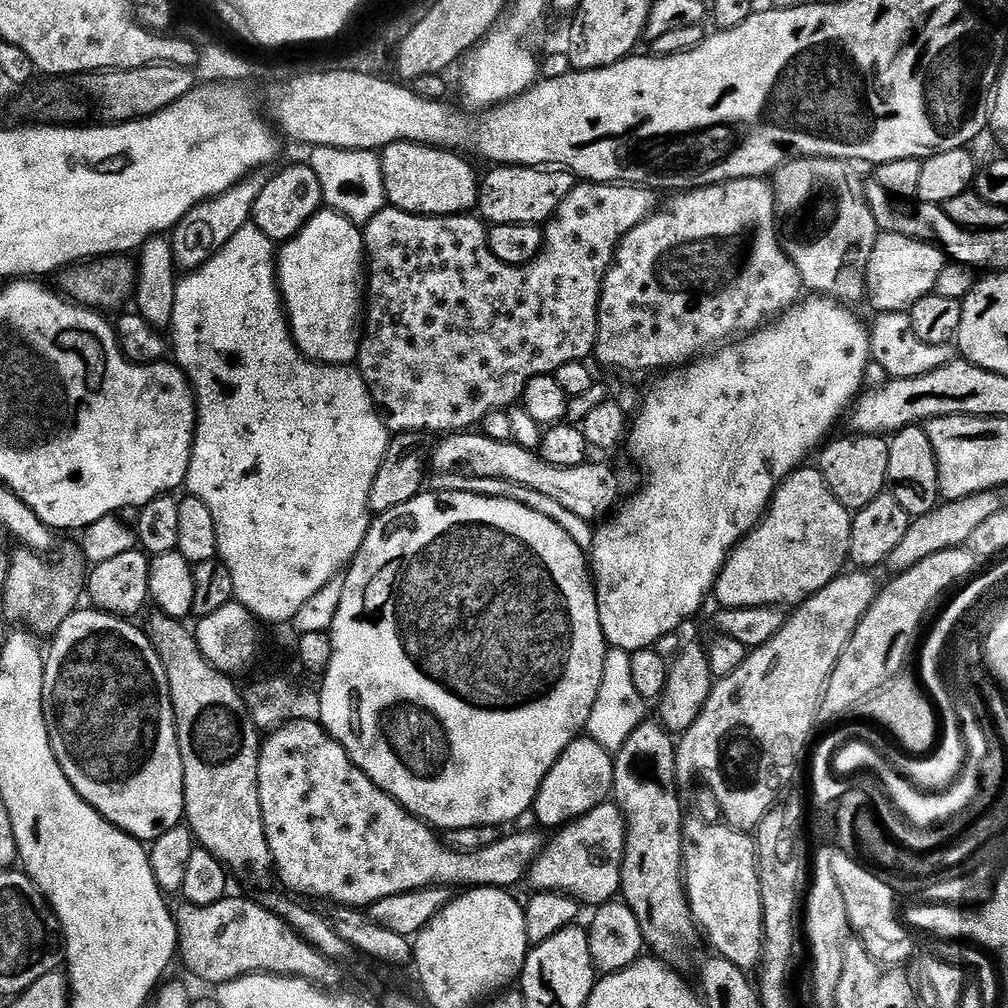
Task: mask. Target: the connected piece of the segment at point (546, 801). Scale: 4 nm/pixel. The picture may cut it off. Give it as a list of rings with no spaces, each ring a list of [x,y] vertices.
[[[579,736],[572,740],[555,766],[548,771],[535,798],[532,814],[542,824],[540,826],[553,830],[562,828],[605,803],[612,792],[614,764],[613,755],[591,737]]]

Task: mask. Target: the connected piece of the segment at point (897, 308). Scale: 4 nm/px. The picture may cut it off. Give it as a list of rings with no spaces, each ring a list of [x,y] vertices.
[[[880,232],[874,242],[874,254],[870,254],[868,267],[868,292],[874,300],[875,311],[908,312],[923,296],[933,295],[945,263],[946,257],[936,244],[893,232]]]

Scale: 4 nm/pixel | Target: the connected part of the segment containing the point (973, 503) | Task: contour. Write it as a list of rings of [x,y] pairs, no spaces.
[[[979,492],[961,500],[941,503],[933,512],[915,517],[908,525],[906,538],[902,538],[898,550],[894,550],[890,561],[891,567],[896,567],[896,570],[912,568],[918,562],[922,562],[922,558],[930,558],[930,554],[965,547],[981,522],[986,522],[986,518],[990,518],[990,514],[996,512],[998,501],[994,497],[992,492]]]

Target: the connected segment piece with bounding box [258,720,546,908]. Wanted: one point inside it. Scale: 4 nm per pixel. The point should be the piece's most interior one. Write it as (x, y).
(331, 829)

